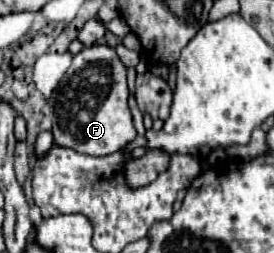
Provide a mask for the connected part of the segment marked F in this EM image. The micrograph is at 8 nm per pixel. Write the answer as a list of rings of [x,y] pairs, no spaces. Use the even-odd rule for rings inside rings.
[[[109,45],[85,47],[73,57],[71,67],[47,103],[47,113],[53,121],[53,143],[91,157],[105,157],[123,149],[137,137],[127,97],[127,69],[119,61],[115,49]]]

